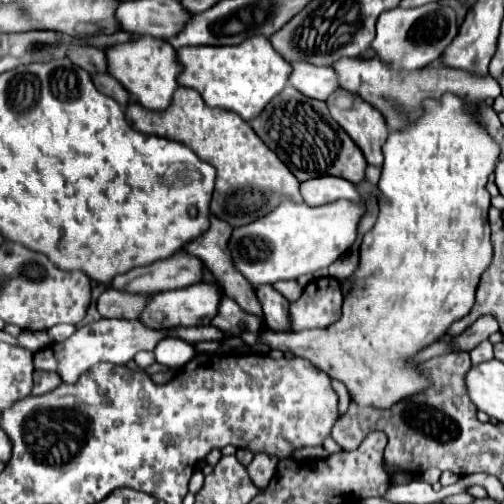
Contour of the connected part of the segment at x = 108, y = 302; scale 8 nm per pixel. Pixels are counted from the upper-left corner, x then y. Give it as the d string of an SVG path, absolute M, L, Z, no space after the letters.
M106 289L96 303L96 309L102 317L116 319L136 319L144 301L148 297L132 297L132 293L116 293L114 289Z

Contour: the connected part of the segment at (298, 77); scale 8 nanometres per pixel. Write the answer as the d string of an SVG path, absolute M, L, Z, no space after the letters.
M292 65L290 85L294 85L306 97L320 101L326 101L332 93L340 89L336 71L332 67L316 67L316 65Z

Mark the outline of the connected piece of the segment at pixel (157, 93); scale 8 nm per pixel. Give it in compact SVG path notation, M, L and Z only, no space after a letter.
M136 35L136 37L140 37L140 41L132 41L132 45L122 45L122 49L116 49L116 53L106 53L108 65L112 65L112 69L108 69L108 73L114 79L118 79L124 85L124 89L144 109L164 111L170 107L172 97L174 97L176 89L180 87L178 75L182 73L182 63L178 61L176 49L172 49L172 45L168 45L168 41L144 37L144 35Z

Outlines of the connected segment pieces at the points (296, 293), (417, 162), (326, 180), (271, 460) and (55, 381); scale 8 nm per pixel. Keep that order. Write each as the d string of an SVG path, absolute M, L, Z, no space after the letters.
M278 281L274 283L274 289L280 291L288 301L296 301L303 293L303 287L296 281Z
M444 93L440 99L424 99L422 115L418 119L408 121L402 129L390 131L382 145L382 153L384 167L378 181L378 191L382 195L380 215L374 229L364 235L360 245L360 265L354 277L350 277L352 293L344 299L342 317L324 329L292 333L260 329L256 333L244 331L234 335L224 331L224 337L238 337L250 347L264 343L270 349L280 349L284 353L292 351L294 355L312 361L330 377L340 379L356 403L372 407L388 407L392 401L424 391L428 387L428 377L418 371L418 365L406 363L406 359L440 339L446 329L456 319L468 315L474 305L480 273L484 273L492 257L488 225L490 193L486 181L500 161L500 143L494 141L472 103L456 93Z
M316 177L312 181L304 181L300 185L300 193L304 197L304 203L310 207L336 201L336 197L342 197L354 203L360 201L356 185L352 185L350 181L342 181L340 177Z
M256 453L252 463L248 465L248 473L252 477L252 481L256 483L256 487L264 489L270 479L274 477L276 469L278 469L278 457L276 455L268 455L268 453Z
M34 371L34 387L32 387L32 395L48 393L48 391L56 389L58 385L60 385L60 377L56 377L56 373Z

